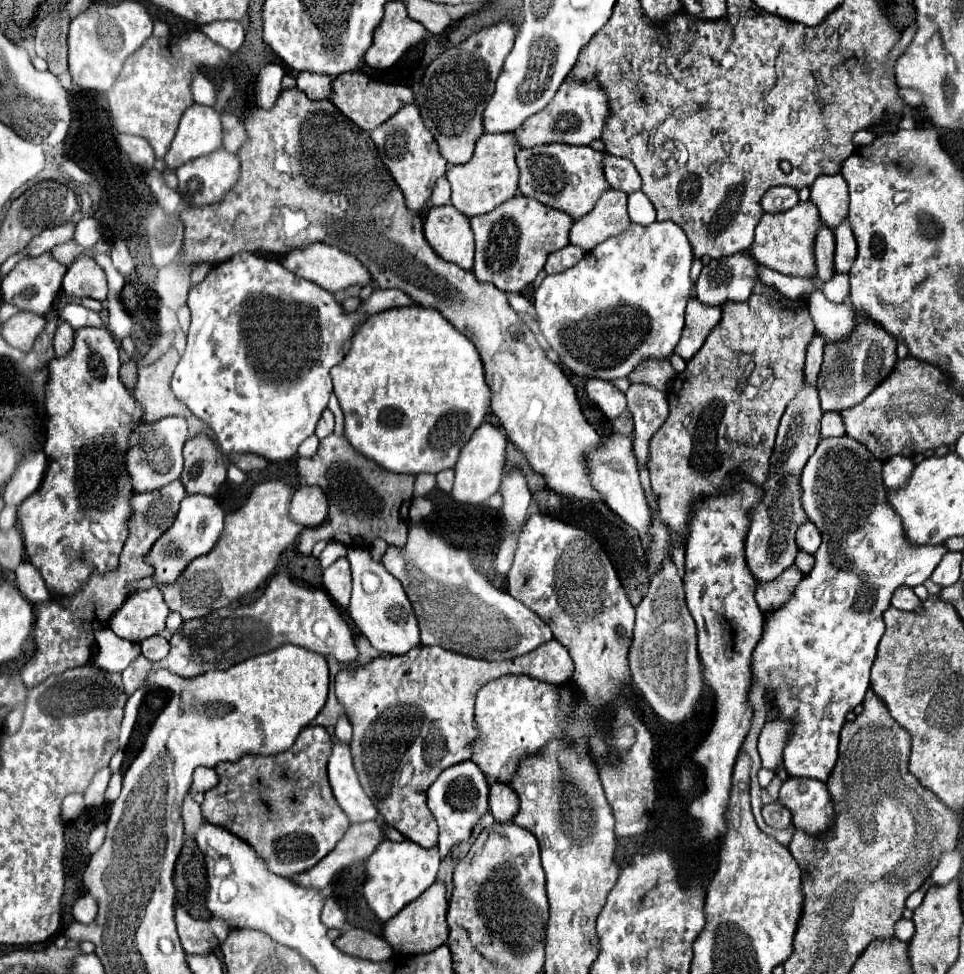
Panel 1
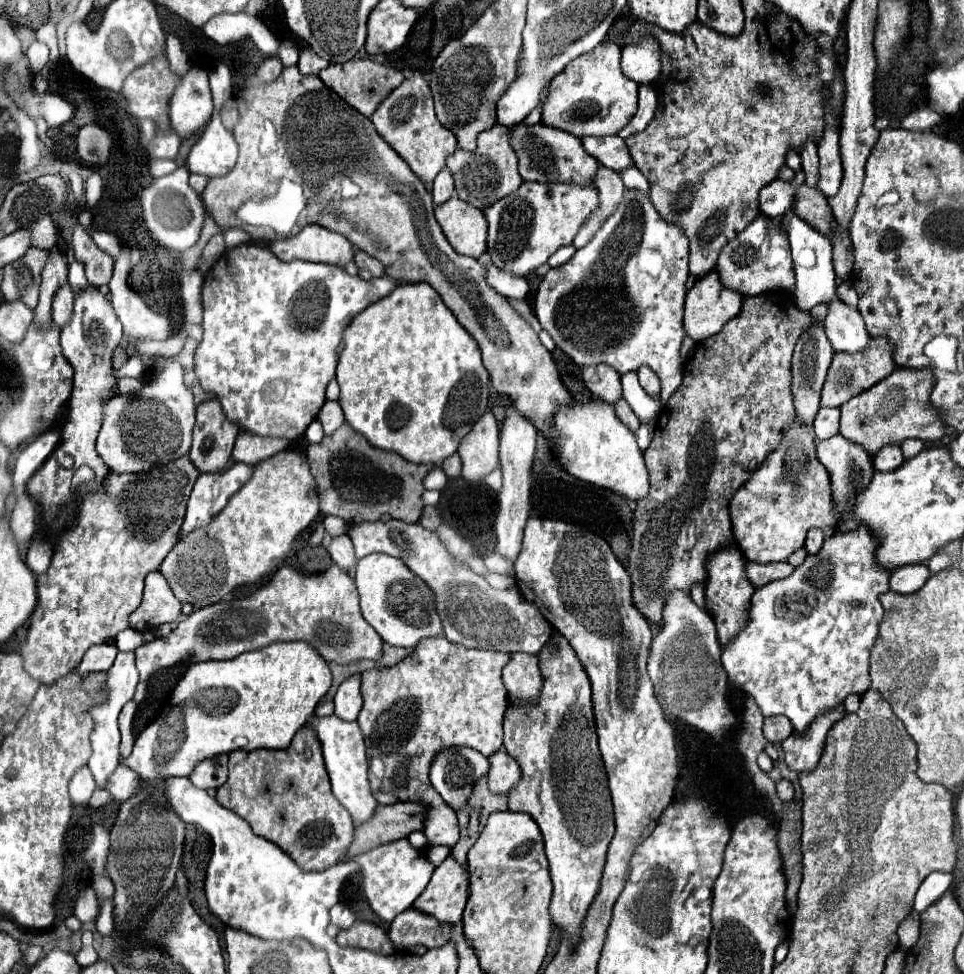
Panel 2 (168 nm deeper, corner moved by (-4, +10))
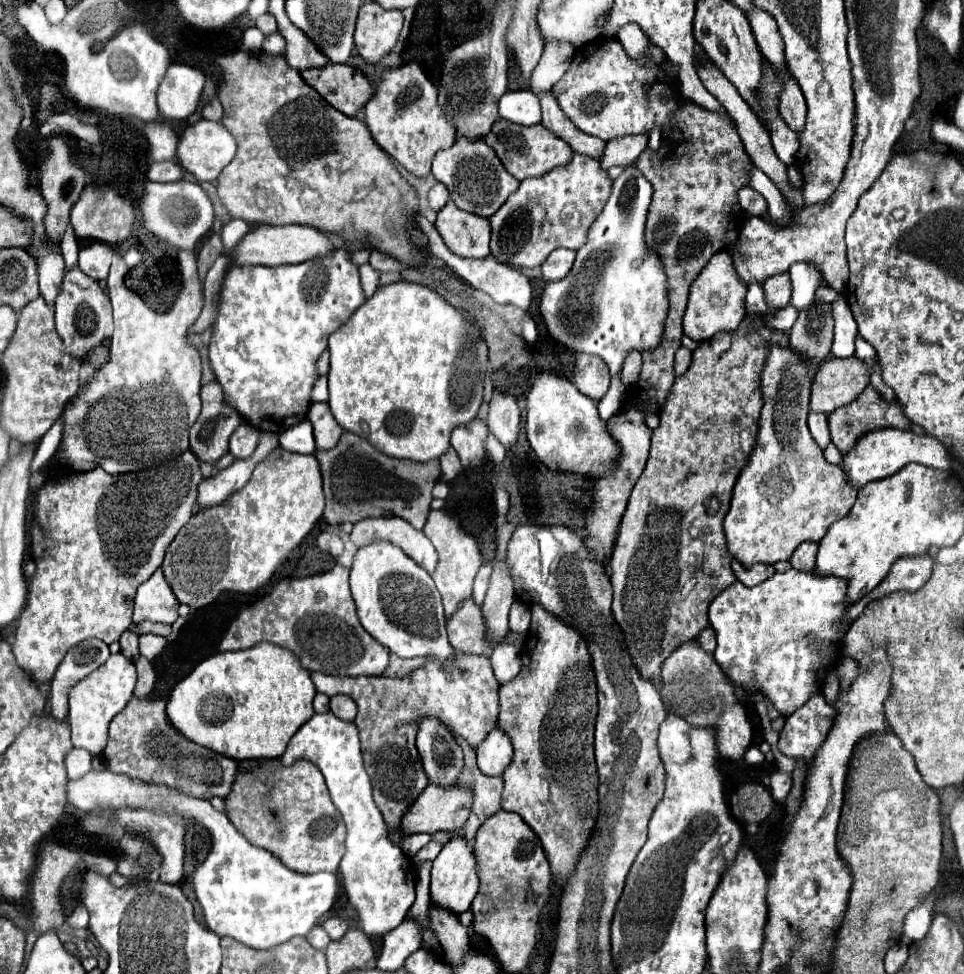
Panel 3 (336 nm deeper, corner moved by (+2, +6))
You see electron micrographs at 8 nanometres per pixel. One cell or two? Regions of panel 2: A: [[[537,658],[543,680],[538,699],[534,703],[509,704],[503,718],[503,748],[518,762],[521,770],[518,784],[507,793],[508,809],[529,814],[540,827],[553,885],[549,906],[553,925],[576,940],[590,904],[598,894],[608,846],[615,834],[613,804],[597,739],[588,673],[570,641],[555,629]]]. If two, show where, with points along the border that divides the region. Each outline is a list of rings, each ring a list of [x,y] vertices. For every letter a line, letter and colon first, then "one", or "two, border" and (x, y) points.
A: one

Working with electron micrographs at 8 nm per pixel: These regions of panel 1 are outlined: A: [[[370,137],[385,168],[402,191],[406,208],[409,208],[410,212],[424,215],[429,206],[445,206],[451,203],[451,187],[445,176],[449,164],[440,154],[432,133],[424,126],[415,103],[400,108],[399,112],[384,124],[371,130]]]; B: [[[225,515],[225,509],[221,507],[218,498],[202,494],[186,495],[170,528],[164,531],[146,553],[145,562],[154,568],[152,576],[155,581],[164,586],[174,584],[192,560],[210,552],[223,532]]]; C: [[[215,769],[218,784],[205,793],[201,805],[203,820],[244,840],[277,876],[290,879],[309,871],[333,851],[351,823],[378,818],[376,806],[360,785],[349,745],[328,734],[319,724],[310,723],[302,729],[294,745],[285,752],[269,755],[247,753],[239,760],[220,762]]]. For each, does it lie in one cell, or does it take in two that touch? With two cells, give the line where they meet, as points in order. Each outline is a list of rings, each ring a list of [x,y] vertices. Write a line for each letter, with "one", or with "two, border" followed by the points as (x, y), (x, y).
A: two, border (444, 175), (433, 185), (428, 202), (430, 205)
B: one
C: two, border (331, 736), (330, 755), (326, 761), (326, 778), (338, 806), (349, 817), (351, 822)

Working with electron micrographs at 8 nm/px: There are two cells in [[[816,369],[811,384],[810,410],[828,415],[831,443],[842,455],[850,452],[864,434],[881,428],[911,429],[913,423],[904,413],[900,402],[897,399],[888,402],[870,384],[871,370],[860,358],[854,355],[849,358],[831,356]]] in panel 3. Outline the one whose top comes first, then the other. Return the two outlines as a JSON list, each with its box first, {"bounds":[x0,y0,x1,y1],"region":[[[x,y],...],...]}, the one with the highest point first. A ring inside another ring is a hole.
[{"bounds":[809,355,870,415],"region":[[[854,355],[849,358],[831,356],[816,369],[809,402],[812,412],[830,415],[860,397],[870,383],[868,364]]]},{"bounds":[828,383,913,455],"region":[[[870,383],[864,388],[864,391],[860,393],[860,397],[856,398],[856,400],[833,410],[828,415],[828,422],[831,443],[834,443],[842,455],[850,452],[854,448],[854,445],[856,445],[856,442],[858,442],[858,439],[864,436],[864,434],[869,434],[881,428],[911,429],[913,424],[904,413],[903,407],[897,399],[888,402],[888,400],[878,394],[878,390]]]}]

